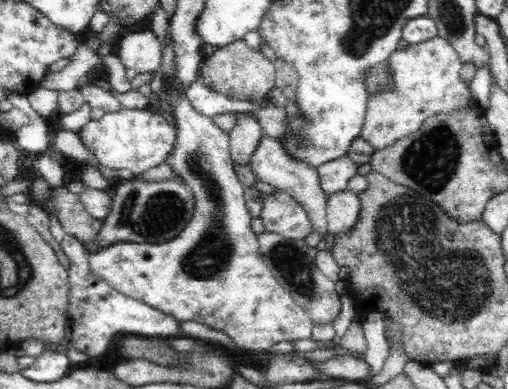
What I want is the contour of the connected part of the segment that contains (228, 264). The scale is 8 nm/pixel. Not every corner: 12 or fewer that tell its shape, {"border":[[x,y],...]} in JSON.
{"border":[[159,72],[164,157],[195,198],[168,243],[112,244],[117,292],[270,351],[310,339],[252,230],[229,131]]}

